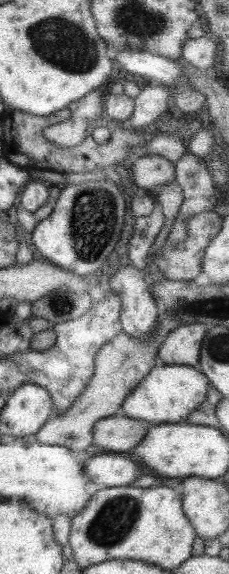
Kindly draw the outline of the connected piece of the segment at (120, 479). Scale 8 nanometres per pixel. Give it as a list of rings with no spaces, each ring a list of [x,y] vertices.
[[[107,453],[95,455],[83,462],[83,474],[87,481],[96,483],[101,488],[129,485],[135,481],[141,469],[127,457]]]

